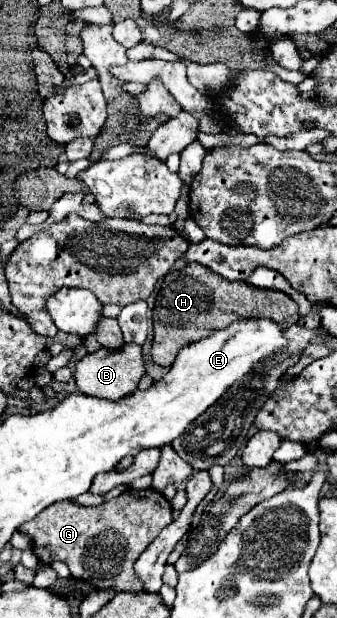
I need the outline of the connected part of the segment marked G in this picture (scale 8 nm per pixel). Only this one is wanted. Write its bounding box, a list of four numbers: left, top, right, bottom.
[20,488,172,592]

